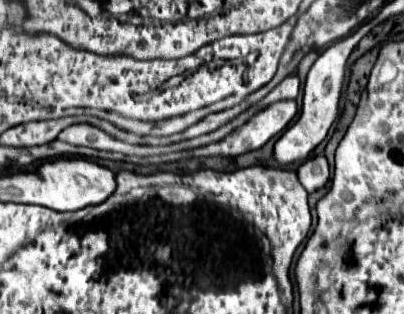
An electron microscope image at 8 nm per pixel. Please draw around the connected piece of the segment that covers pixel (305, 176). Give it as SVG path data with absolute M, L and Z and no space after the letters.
M313 156L313 158L305 160L297 168L297 174L299 174L299 182L303 184L303 188L307 192L315 192L315 190L323 188L325 182L329 180L329 166L327 166L325 156Z

